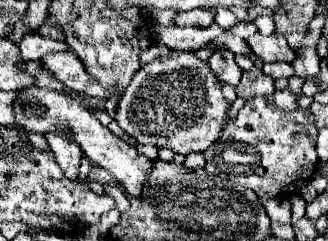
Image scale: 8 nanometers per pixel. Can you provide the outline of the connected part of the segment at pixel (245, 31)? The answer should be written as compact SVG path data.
M241 22L241 24L233 26L233 28L231 28L231 32L233 32L233 34L236 36L241 35L241 38L246 40L247 38L255 34L255 32L257 32L257 26L255 26L253 22L249 22L249 24L247 24L247 22Z

